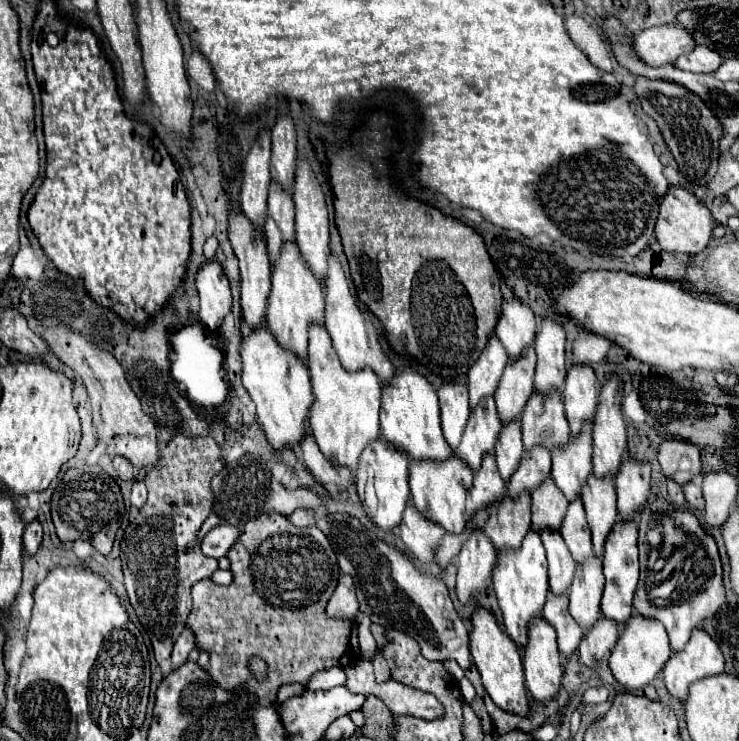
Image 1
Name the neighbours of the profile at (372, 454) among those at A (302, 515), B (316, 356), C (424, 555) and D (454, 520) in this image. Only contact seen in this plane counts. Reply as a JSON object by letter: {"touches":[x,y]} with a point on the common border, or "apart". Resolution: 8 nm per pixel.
{"A":"apart","B":{"touches":[367,444]},"C":{"touches":[402,515]},"D":{"touches":[408,480]}}

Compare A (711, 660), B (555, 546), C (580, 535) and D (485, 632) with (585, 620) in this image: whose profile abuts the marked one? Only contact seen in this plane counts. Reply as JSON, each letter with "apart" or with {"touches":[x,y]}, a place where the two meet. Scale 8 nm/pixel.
{"A":"apart","B":{"touches":[573,578]},"C":{"touches":[585,560]},"D":"apart"}

